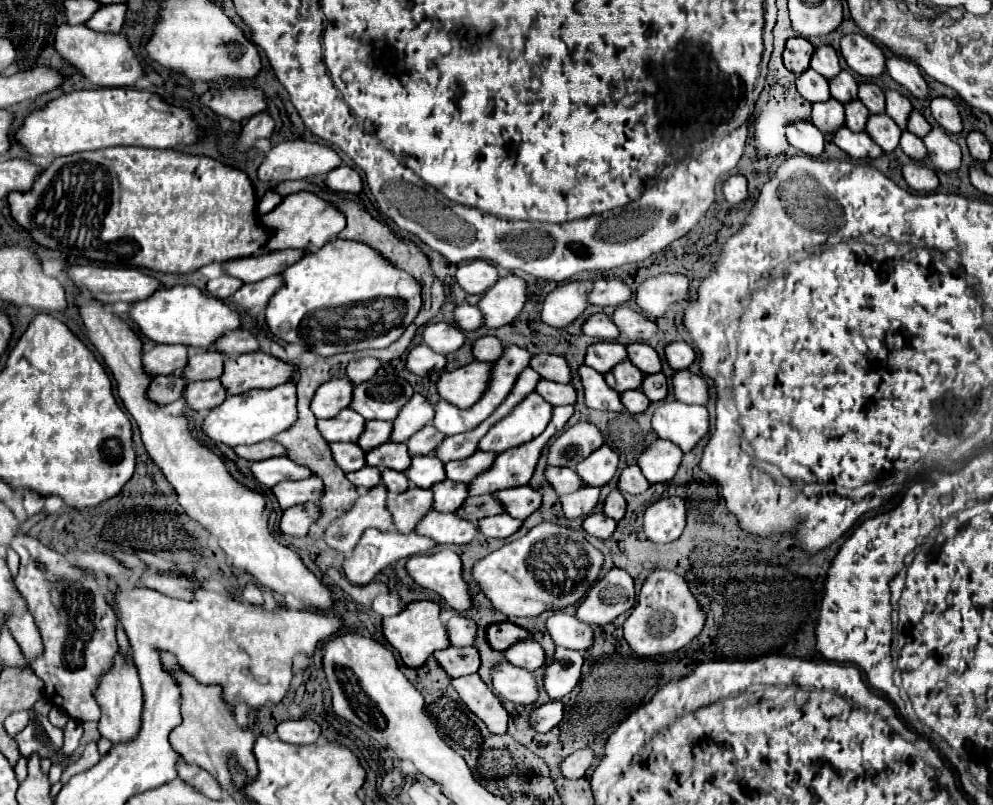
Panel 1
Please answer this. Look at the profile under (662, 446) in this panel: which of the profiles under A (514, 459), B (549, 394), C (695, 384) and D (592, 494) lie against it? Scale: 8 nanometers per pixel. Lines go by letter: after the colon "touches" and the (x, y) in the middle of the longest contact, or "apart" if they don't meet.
A: apart
B: apart
C: apart
D: apart

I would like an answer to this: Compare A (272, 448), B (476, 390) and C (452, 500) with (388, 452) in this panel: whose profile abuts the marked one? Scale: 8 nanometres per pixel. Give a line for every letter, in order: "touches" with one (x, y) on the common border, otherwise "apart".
A: apart
B: apart
C: apart

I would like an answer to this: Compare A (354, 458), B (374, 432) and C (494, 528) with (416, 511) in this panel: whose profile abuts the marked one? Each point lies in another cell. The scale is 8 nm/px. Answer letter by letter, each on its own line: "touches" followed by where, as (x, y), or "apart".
A: apart
B: apart
C: apart

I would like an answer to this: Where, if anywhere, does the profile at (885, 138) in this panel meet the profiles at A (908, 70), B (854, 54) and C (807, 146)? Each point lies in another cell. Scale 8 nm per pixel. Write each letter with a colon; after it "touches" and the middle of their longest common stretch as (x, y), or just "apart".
A: apart
B: apart
C: apart

